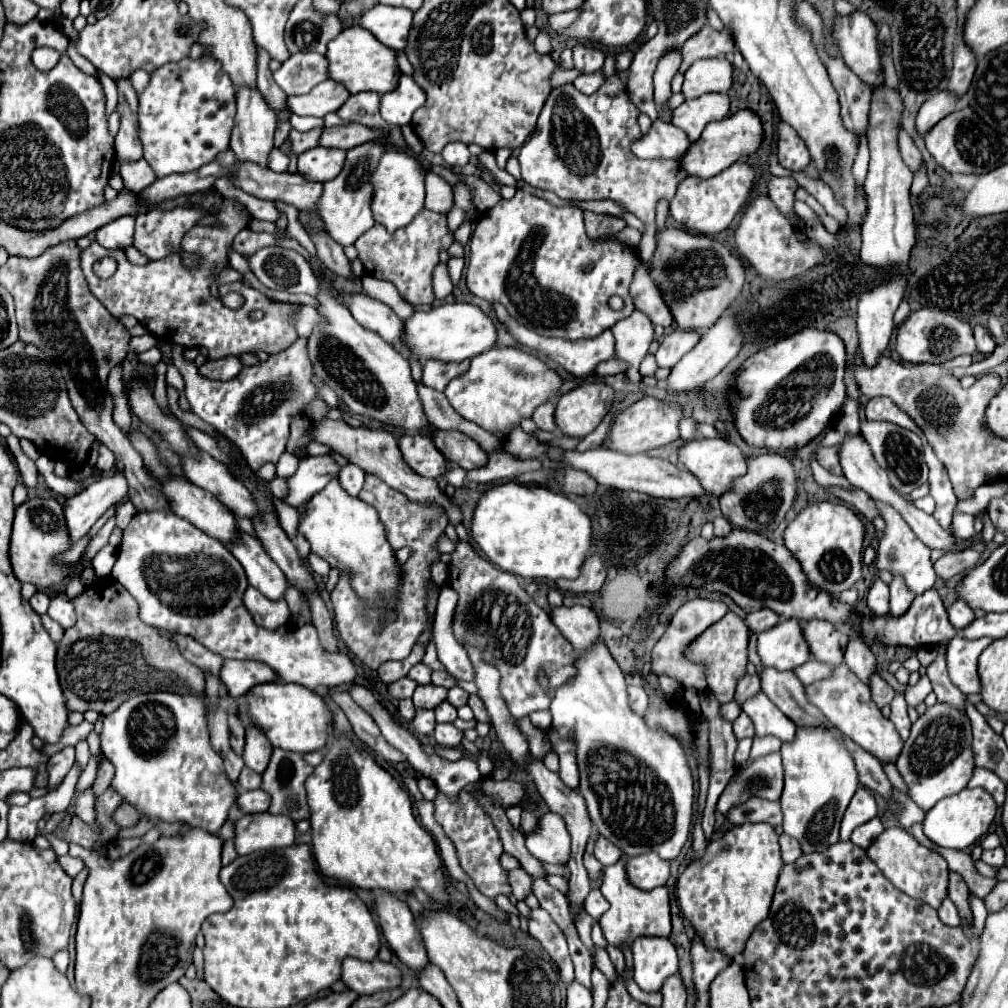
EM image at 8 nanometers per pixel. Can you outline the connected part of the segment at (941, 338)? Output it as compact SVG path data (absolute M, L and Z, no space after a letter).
M923 307L919 311L913 311L905 319L905 323L899 327L895 351L907 363L937 363L937 365L943 365L945 361L951 361L951 359L955 359L963 353L969 353L969 355L975 353L973 329L969 327L969 323L957 319L955 315Z

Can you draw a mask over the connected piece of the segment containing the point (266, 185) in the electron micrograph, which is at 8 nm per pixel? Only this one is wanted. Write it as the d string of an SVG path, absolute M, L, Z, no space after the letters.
M239 163L233 183L259 199L279 199L295 205L299 211L319 215L323 183L307 181L299 173L275 173L271 169L265 171L263 167L245 167L245 163Z

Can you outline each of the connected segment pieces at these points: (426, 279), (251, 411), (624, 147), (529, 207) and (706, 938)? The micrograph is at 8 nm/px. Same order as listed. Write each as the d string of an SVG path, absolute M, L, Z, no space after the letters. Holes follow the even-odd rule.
M425 209L421 215L417 215L417 219L413 219L413 223L393 233L387 233L385 227L375 223L373 229L365 231L355 241L355 249L359 251L359 259L369 275L393 283L399 295L417 307L423 303L433 303L433 271L439 265L439 253L449 249L453 241L455 239L447 225L447 215Z
M297 339L287 349L269 355L267 361L259 361L257 365L243 365L241 373L229 381L201 377L195 363L187 363L183 359L183 347L175 343L171 345L171 361L185 379L185 397L191 405L191 411L205 423L213 425L229 441L233 441L253 471L267 463L277 465L279 457L285 453L291 421L297 415L303 415L305 407L313 399L319 399L305 339Z
M619 77L608 80L595 95L583 95L573 83L555 87L549 93L535 133L519 149L521 177L529 185L553 191L561 199L611 199L621 203L647 227L639 251L641 259L649 261L655 253L655 205L659 199L675 195L685 173L673 159L639 159L633 155L631 145L643 137L637 123L639 109L631 103ZM601 95L607 95L609 105L601 107L597 103Z
M519 189L513 199L501 199L493 209L481 215L469 247L469 291L487 301L501 301L517 323L535 331L537 335L571 341L597 337L617 321L629 317L635 309L635 303L629 295L629 285L633 281L637 265L641 263L639 251L615 239L589 239L585 233L583 211L577 207L555 207L541 197ZM589 263L593 263L593 269L589 273L583 273L583 267ZM613 295L619 295L625 301L625 307L621 311L613 311L607 305L609 297Z
M745 823L745 825L735 825L729 829L721 839L711 841L705 849L705 855L701 859L695 859L691 865L685 867L677 881L677 899L683 911L683 917L693 925L695 933L699 939L705 943L709 951L721 951L729 959L735 955L743 953L745 943L757 923L769 915L769 907L773 901L775 893L775 883L777 875L783 867L781 859L781 849L777 841L777 833L769 823Z

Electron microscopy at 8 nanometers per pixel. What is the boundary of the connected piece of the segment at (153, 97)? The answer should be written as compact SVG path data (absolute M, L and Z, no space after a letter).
M181 59L161 67L151 75L149 87L139 97L139 135L143 143L143 159L151 165L157 177L171 173L187 173L211 163L217 153L229 147L229 135L235 119L235 91L231 79L221 71L217 59Z

